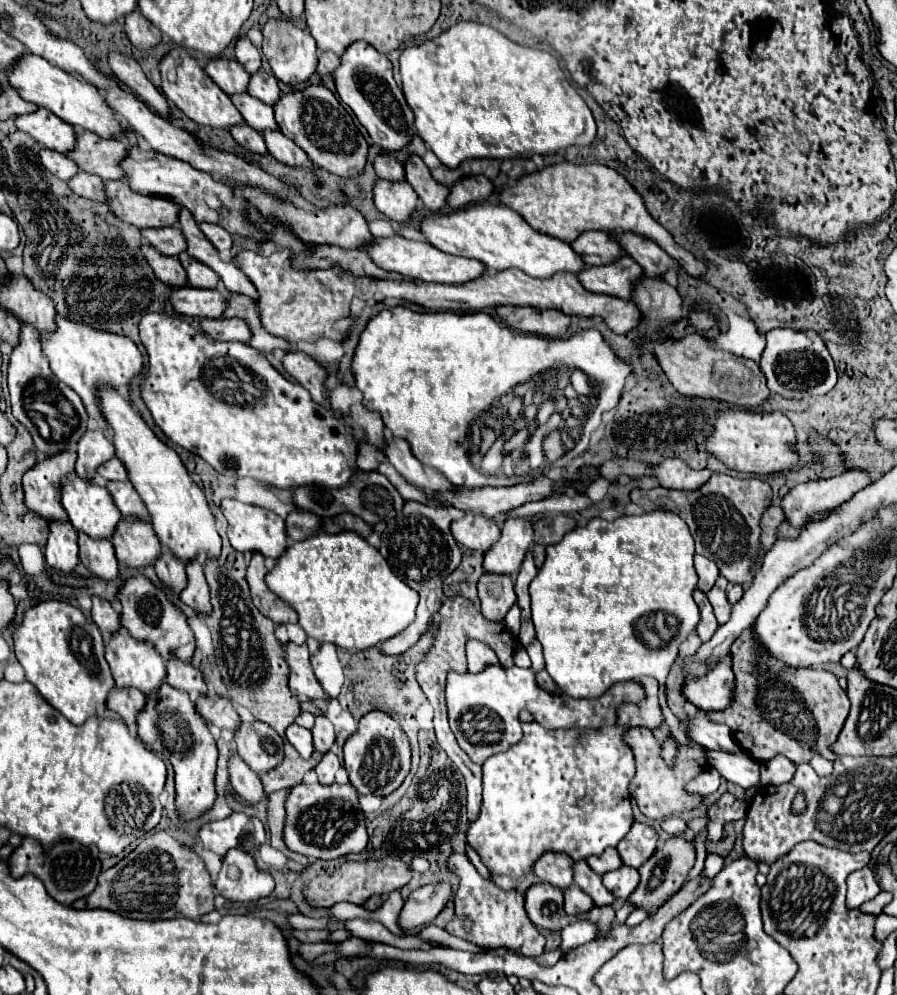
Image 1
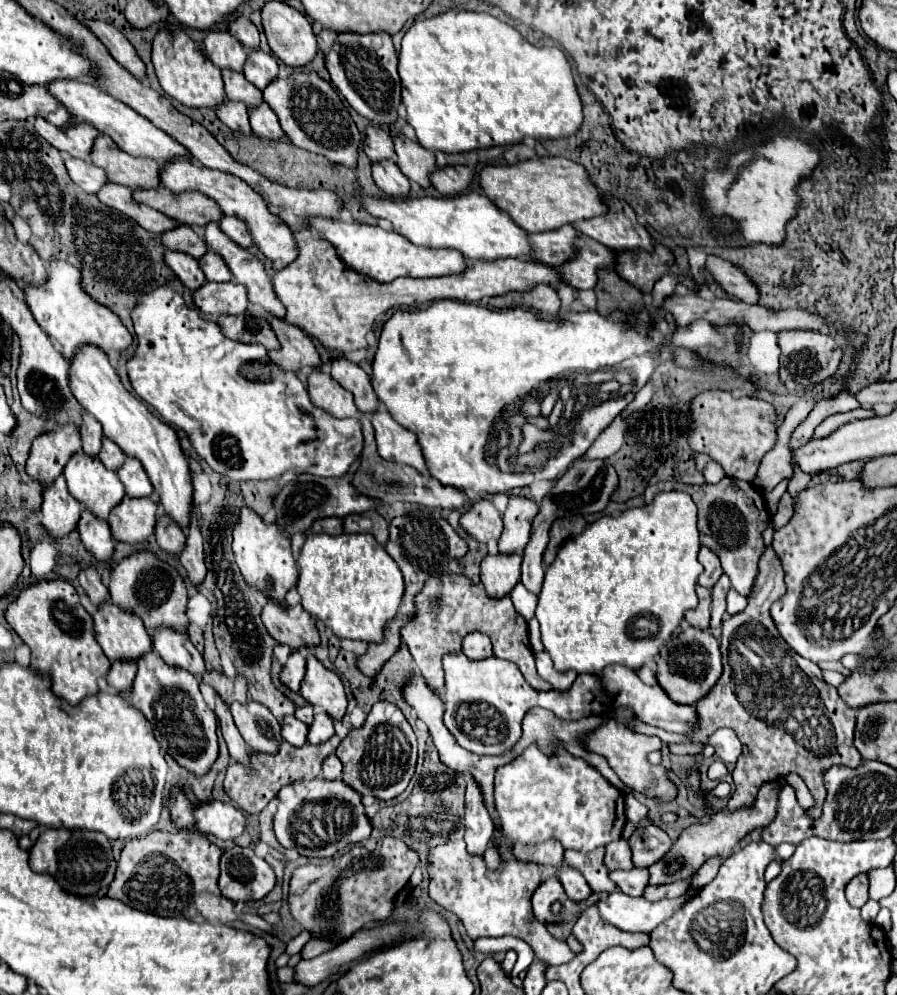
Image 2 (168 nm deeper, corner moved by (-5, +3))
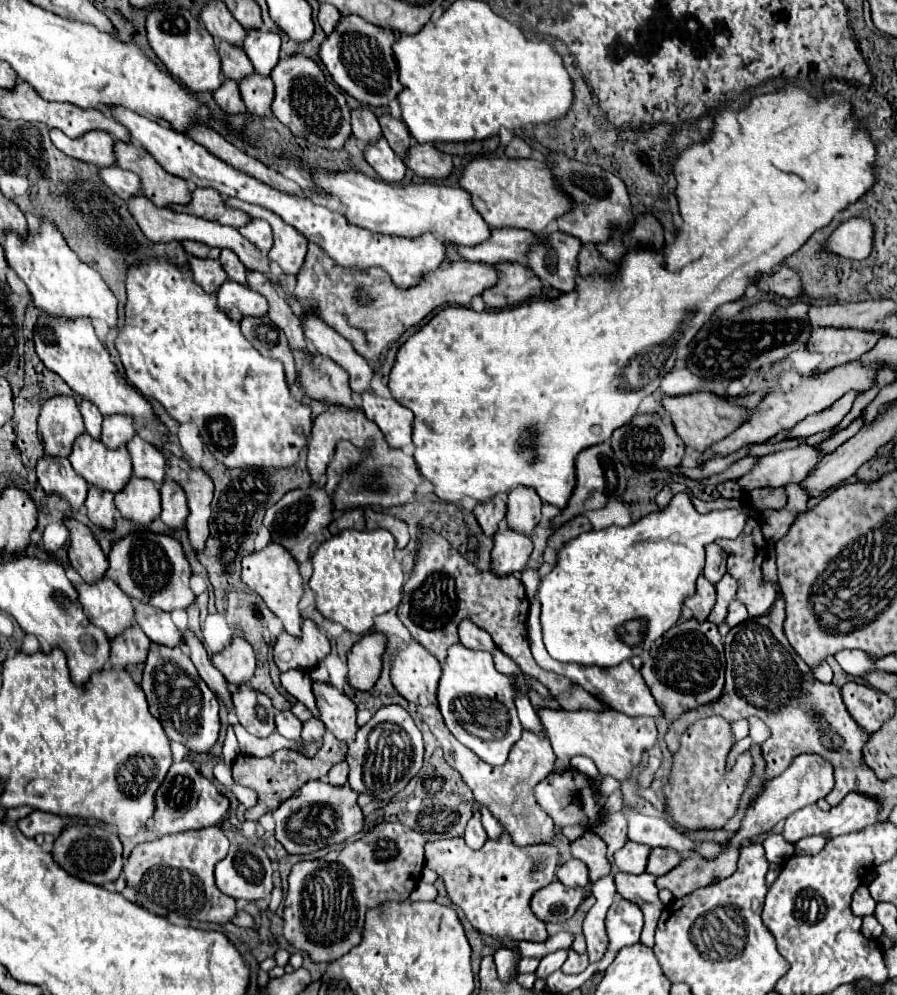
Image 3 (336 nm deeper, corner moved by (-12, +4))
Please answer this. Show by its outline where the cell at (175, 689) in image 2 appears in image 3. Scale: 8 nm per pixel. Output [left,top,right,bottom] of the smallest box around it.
[141,643,219,753]

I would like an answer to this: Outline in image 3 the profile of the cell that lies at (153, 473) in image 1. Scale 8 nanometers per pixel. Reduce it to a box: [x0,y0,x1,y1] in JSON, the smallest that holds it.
[33,313,169,457]

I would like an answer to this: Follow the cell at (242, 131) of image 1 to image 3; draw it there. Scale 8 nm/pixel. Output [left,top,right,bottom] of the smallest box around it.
[213,79,245,113]

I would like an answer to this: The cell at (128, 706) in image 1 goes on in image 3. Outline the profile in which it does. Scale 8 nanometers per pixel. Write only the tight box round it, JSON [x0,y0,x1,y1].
[111,625,149,669]

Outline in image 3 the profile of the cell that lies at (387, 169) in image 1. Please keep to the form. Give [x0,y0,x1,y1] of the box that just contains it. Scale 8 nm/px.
[351,107,381,145]

